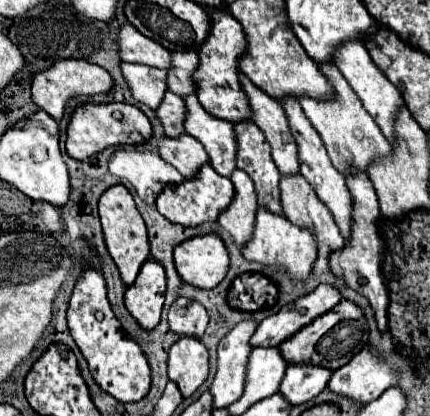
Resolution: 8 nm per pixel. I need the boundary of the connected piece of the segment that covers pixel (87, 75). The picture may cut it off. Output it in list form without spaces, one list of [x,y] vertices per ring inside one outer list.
[[[60,59],[46,71],[40,71],[38,75],[32,77],[32,101],[54,119],[60,119],[64,115],[64,105],[68,99],[76,95],[98,95],[110,89],[112,89],[112,77],[108,75],[108,71],[84,59]]]

